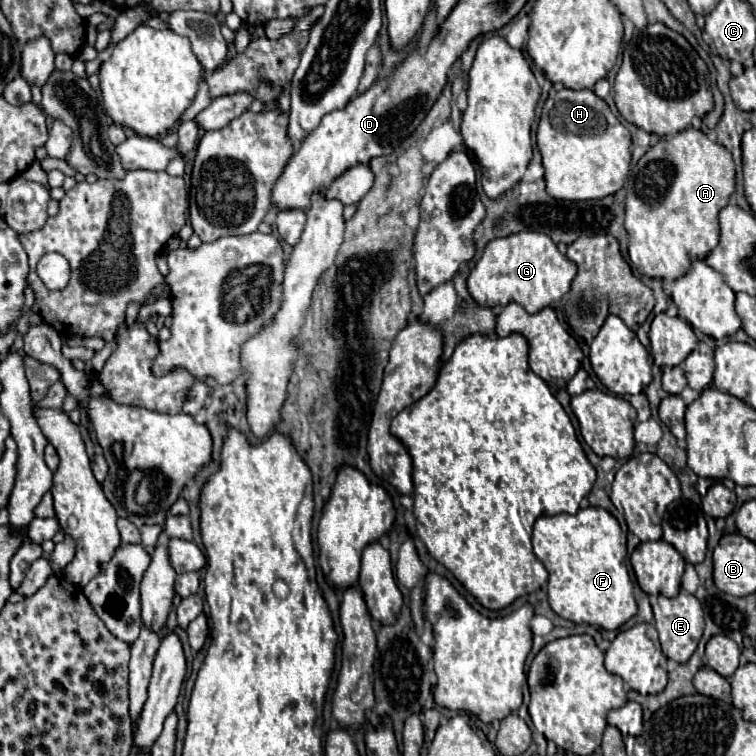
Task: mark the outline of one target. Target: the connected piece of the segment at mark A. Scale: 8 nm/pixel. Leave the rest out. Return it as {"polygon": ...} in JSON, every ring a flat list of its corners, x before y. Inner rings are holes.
{"polygon":[[688,127,670,139,660,139,650,147,638,165,630,171,626,181,626,231,630,239,630,261,632,265,648,277,660,279,678,279,688,271,694,259,704,259,716,245,720,237,718,213,728,205,730,195,734,193,734,161,732,153,710,141,702,131]]}

